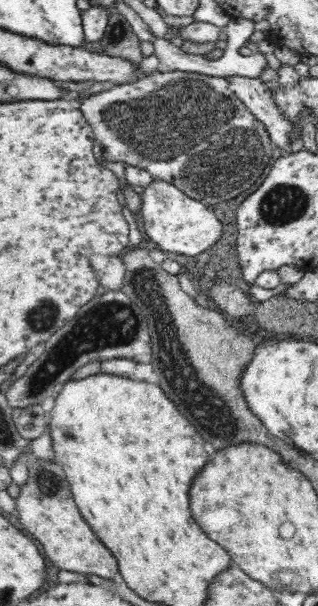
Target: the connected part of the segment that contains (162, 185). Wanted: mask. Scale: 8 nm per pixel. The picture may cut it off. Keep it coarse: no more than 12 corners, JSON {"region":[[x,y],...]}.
{"region":[[153,180],[143,227],[159,250],[195,256],[223,234],[215,211]]}

